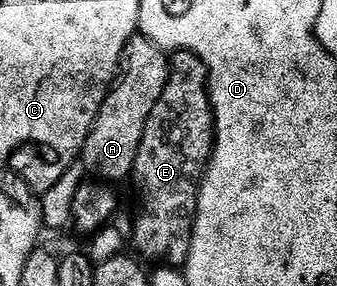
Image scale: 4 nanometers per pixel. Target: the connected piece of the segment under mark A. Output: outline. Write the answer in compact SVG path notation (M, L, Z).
M135 37L125 46L123 70L103 101L79 156L90 176L98 175L98 180L109 185L116 185L120 179L128 180L132 176L135 157L143 141L143 129L147 129L147 117L151 117L151 109L159 105L159 97L163 97L168 80L167 55L156 43L145 37Z

